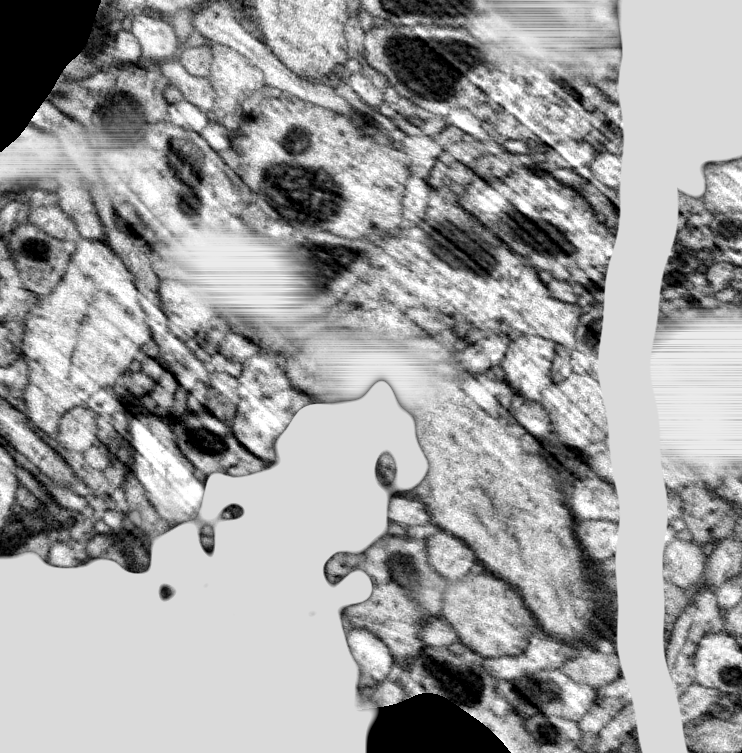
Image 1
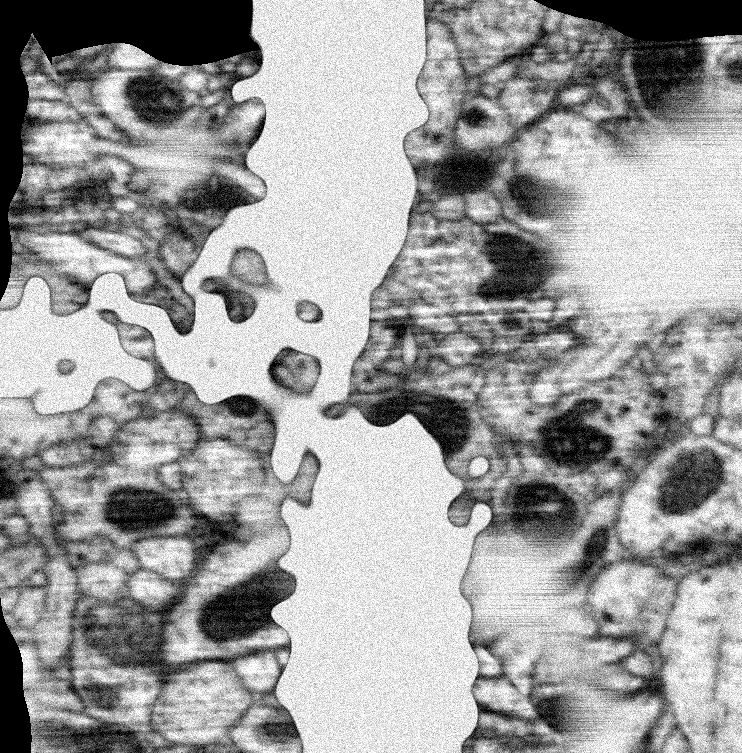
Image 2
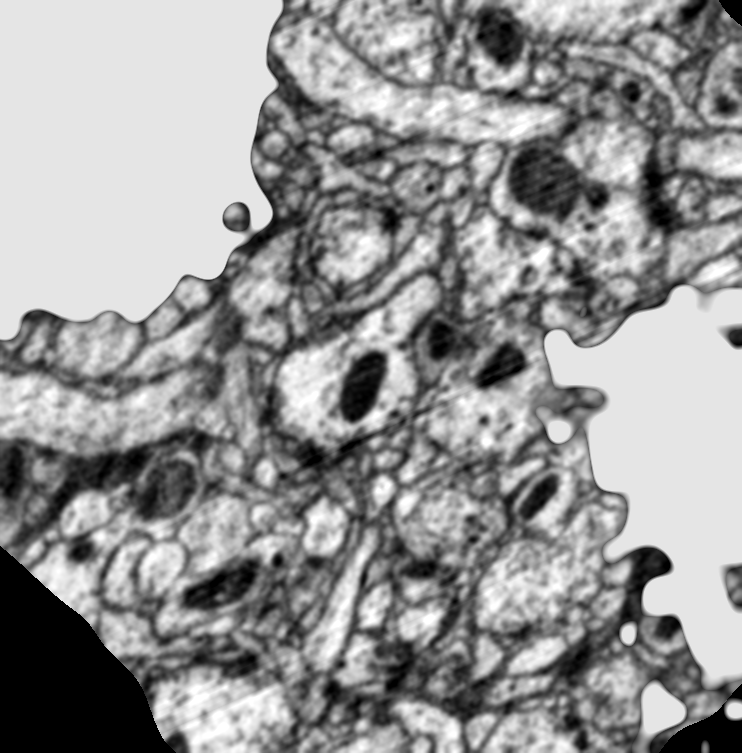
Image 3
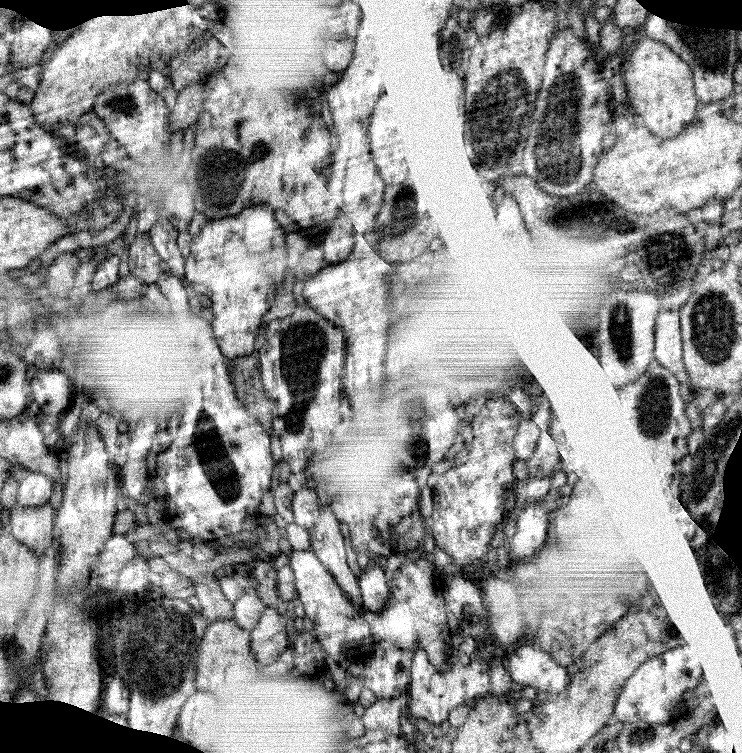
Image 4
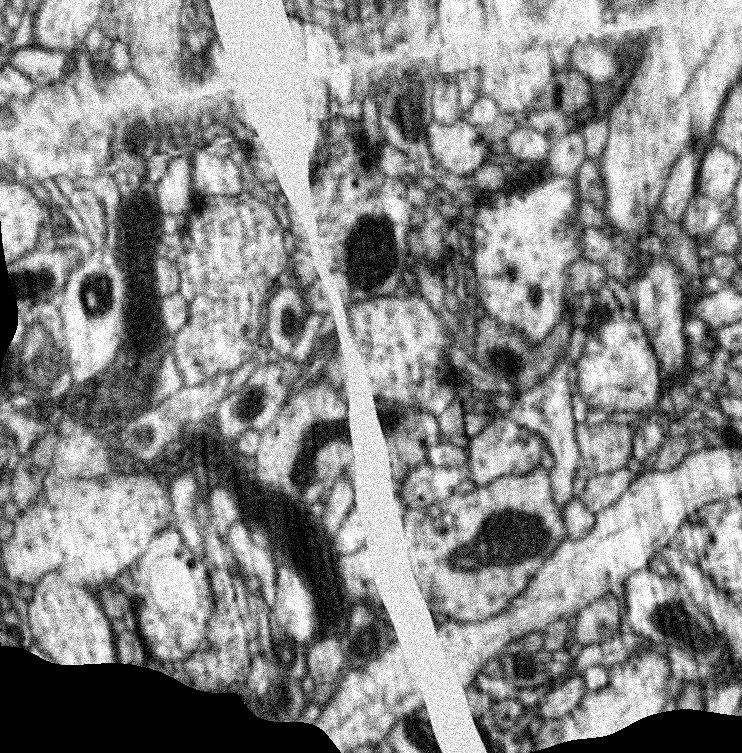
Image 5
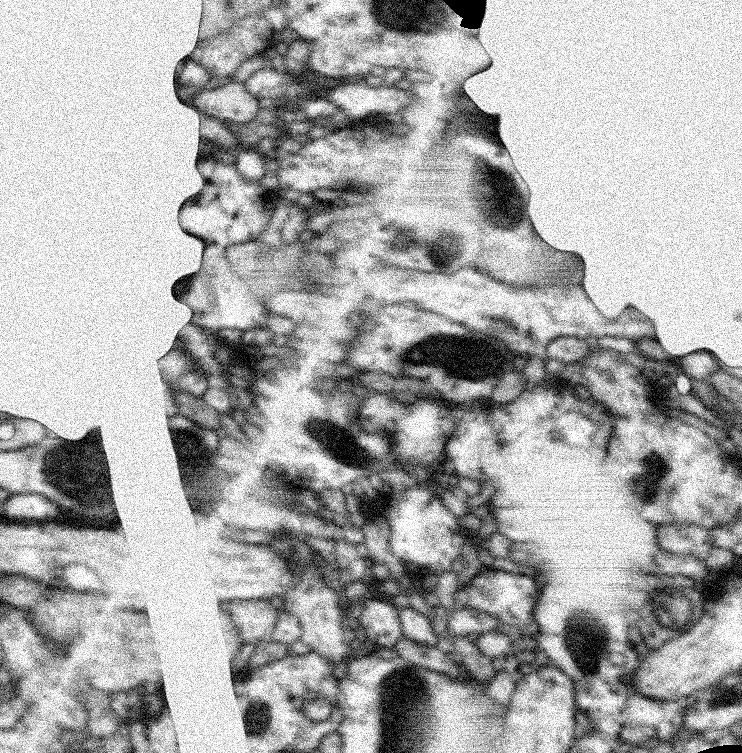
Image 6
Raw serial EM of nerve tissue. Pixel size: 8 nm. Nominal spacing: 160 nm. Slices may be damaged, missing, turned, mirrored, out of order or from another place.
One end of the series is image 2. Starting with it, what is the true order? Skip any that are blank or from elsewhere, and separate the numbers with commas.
2, 1, 5, 3, 4, 6

